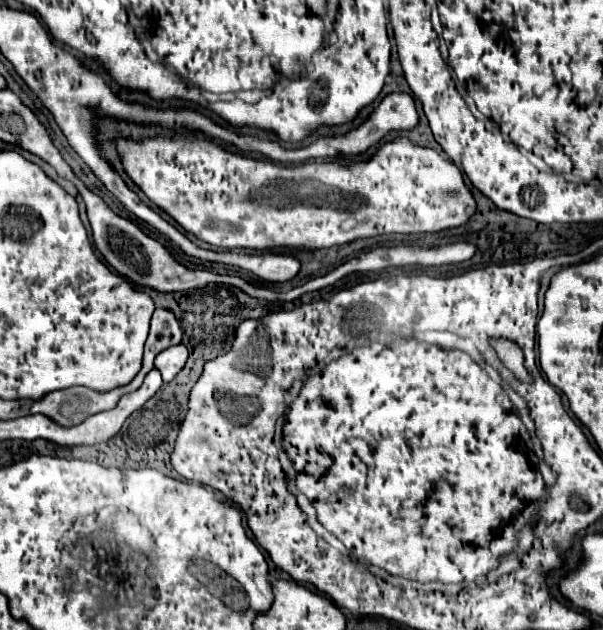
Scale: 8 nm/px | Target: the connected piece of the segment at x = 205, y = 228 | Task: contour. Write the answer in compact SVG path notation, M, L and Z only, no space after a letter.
M122 135L122 137L114 137L112 139L118 155L120 155L120 163L124 167L124 173L144 191L144 195L164 213L168 213L186 233L196 235L198 239L202 239L204 243L216 247L216 249L288 249L292 253L298 251L316 251L316 249L326 249L326 247L334 247L334 245L344 245L344 243L352 243L356 239L368 239L368 237L376 237L376 235L392 235L392 233L402 233L402 235L410 235L410 233L440 233L446 229L454 229L460 227L464 223L468 223L468 219L476 213L476 201L474 195L470 193L470 189L464 183L464 177L460 173L458 167L454 167L452 161L444 159L436 149L426 149L420 145L414 145L408 137L398 137L386 145L382 145L370 159L360 161L360 163L350 163L350 165L342 165L342 163L298 163L298 165L278 165L270 159L252 159L246 157L242 153L232 153L224 147L220 147L218 143L214 143L212 139L204 139L204 137L182 137L182 135L172 135L172 137L130 137L130 135Z

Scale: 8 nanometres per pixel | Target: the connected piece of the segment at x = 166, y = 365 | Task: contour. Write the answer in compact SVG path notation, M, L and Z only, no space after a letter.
M180 343L180 345L174 345L174 347L166 349L166 351L162 351L156 357L154 367L160 371L164 383L170 383L178 375L178 371L184 367L186 359L188 359L188 349Z

